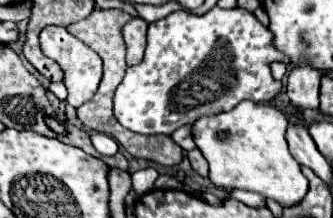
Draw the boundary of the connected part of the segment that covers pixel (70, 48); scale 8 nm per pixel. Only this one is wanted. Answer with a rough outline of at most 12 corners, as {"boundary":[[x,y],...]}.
{"boundary":[[46,27],[40,47],[60,63],[66,101],[90,101],[102,61],[64,27]]}

